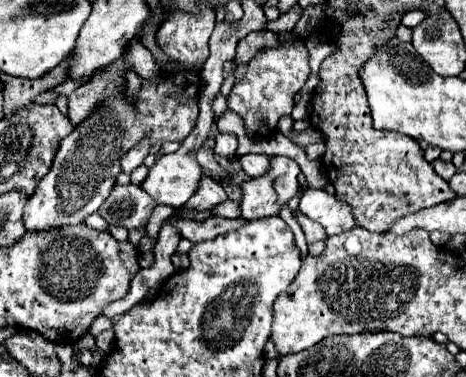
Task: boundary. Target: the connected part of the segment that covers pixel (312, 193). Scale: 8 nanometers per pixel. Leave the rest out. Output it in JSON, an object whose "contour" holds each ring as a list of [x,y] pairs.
{"contour":[[[316,188],[304,190],[304,196],[300,200],[300,212],[322,224],[328,236],[342,234],[358,226],[358,222],[352,216],[352,210],[344,202]]]}

